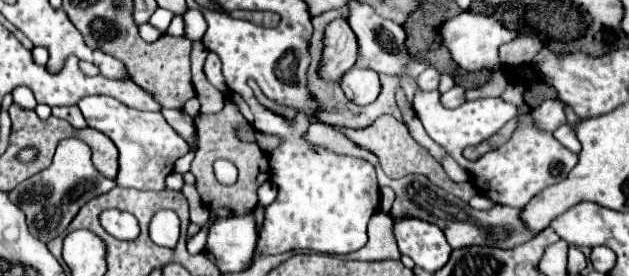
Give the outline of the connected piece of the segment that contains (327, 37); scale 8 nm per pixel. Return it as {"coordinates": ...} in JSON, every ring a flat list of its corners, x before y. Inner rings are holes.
{"coordinates":[[346,18,332,20,326,26,326,34,322,38,322,60,318,66,318,74,324,80,340,80,346,70,356,64,356,36,352,34]]}

